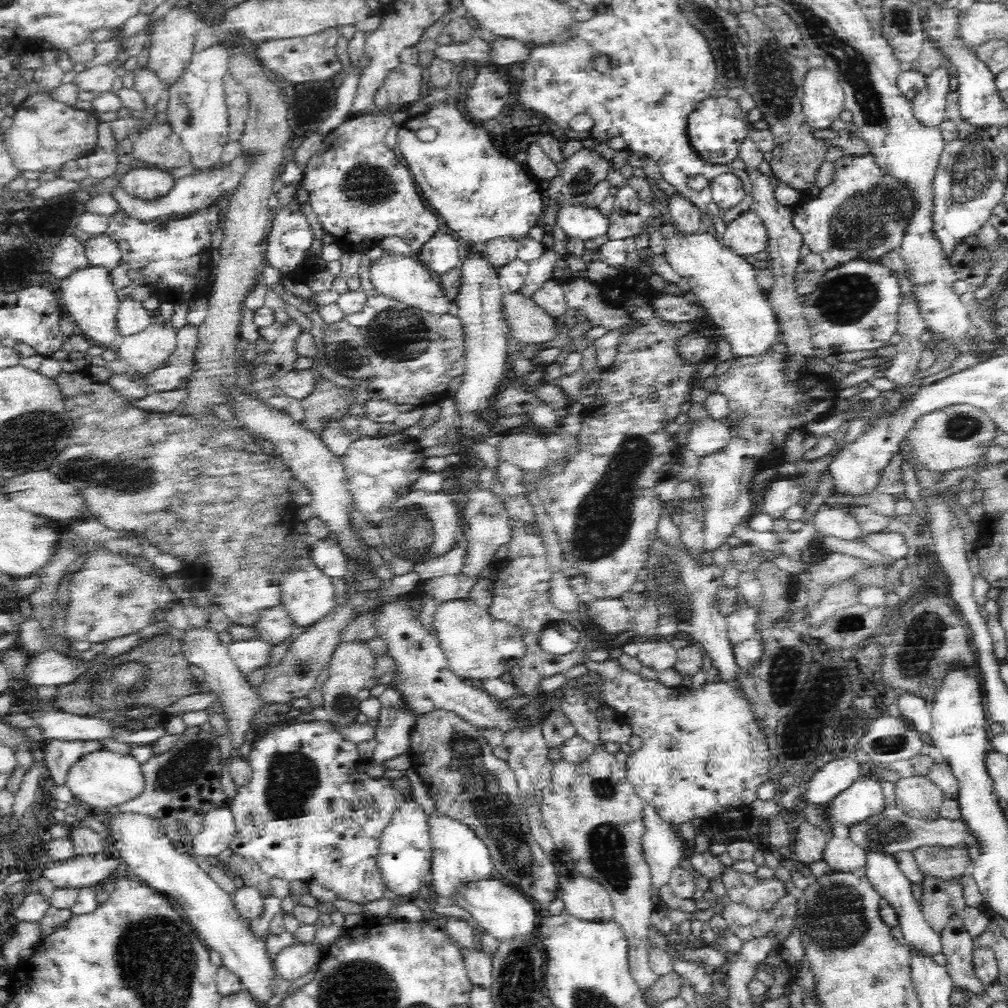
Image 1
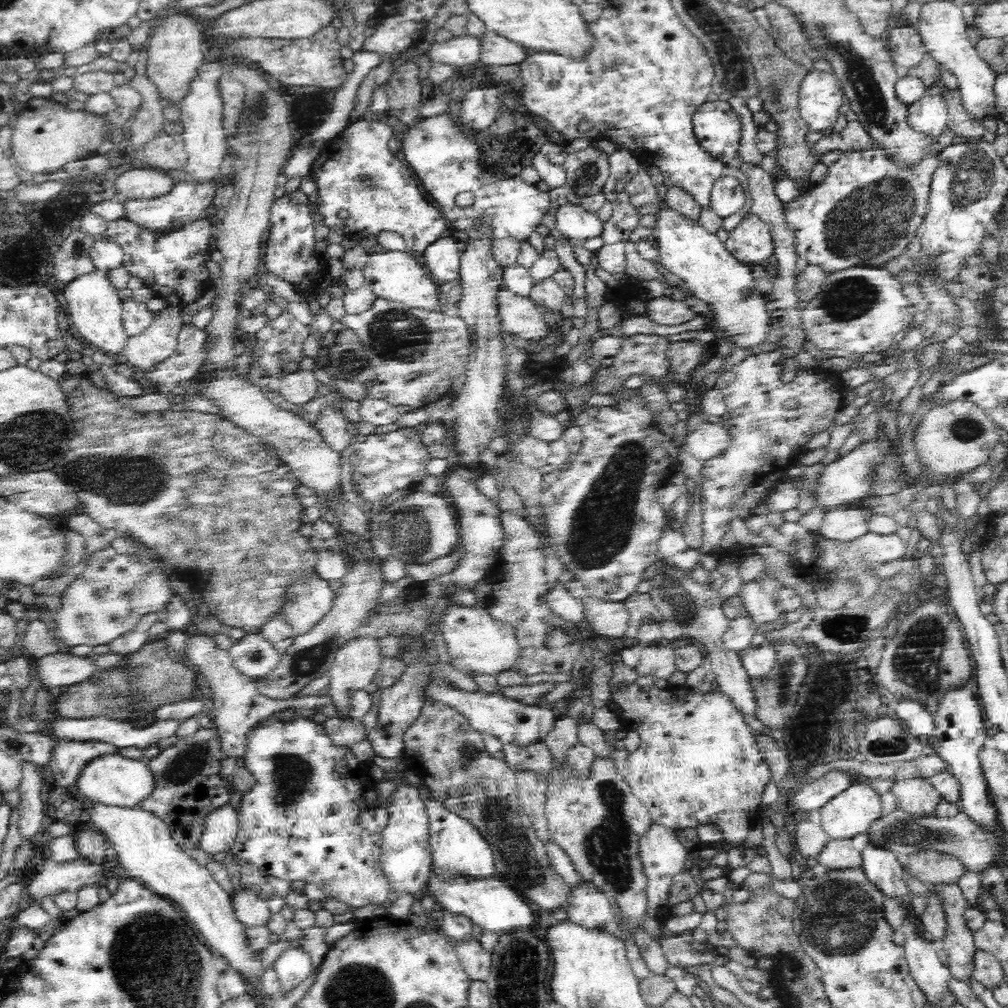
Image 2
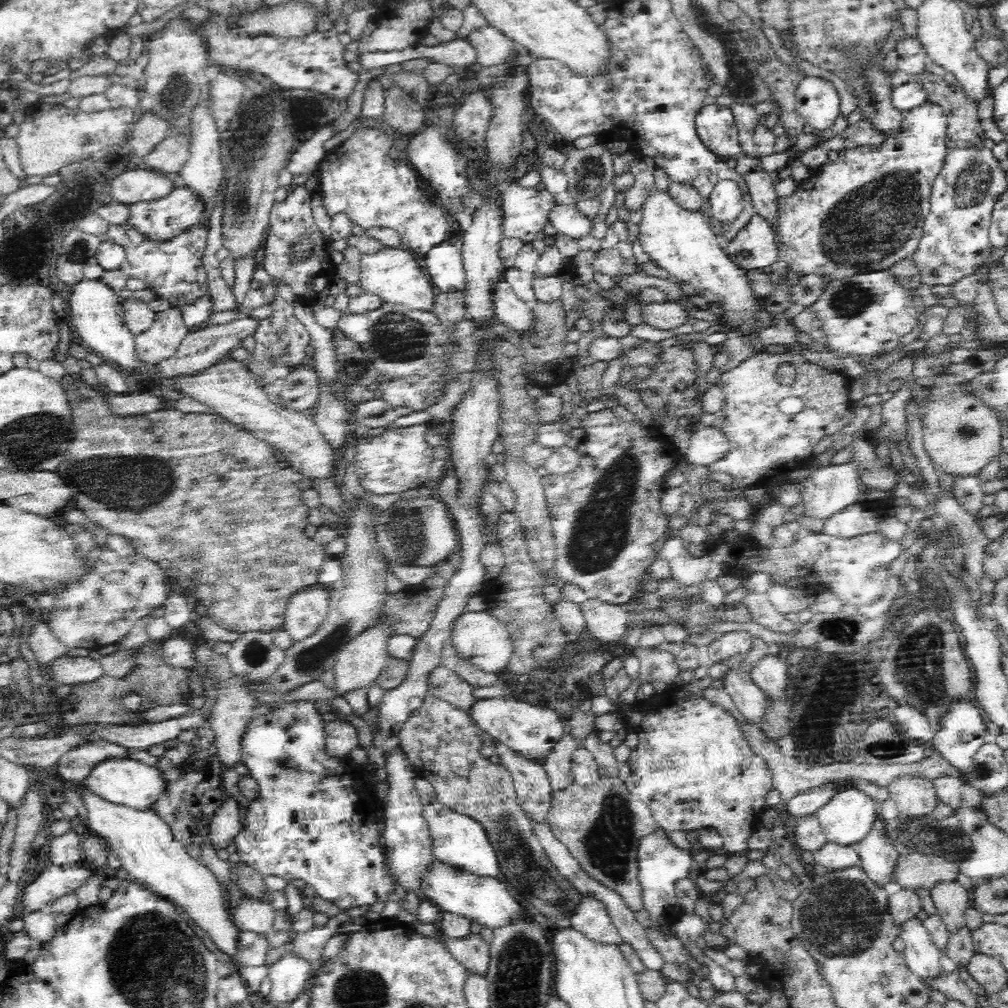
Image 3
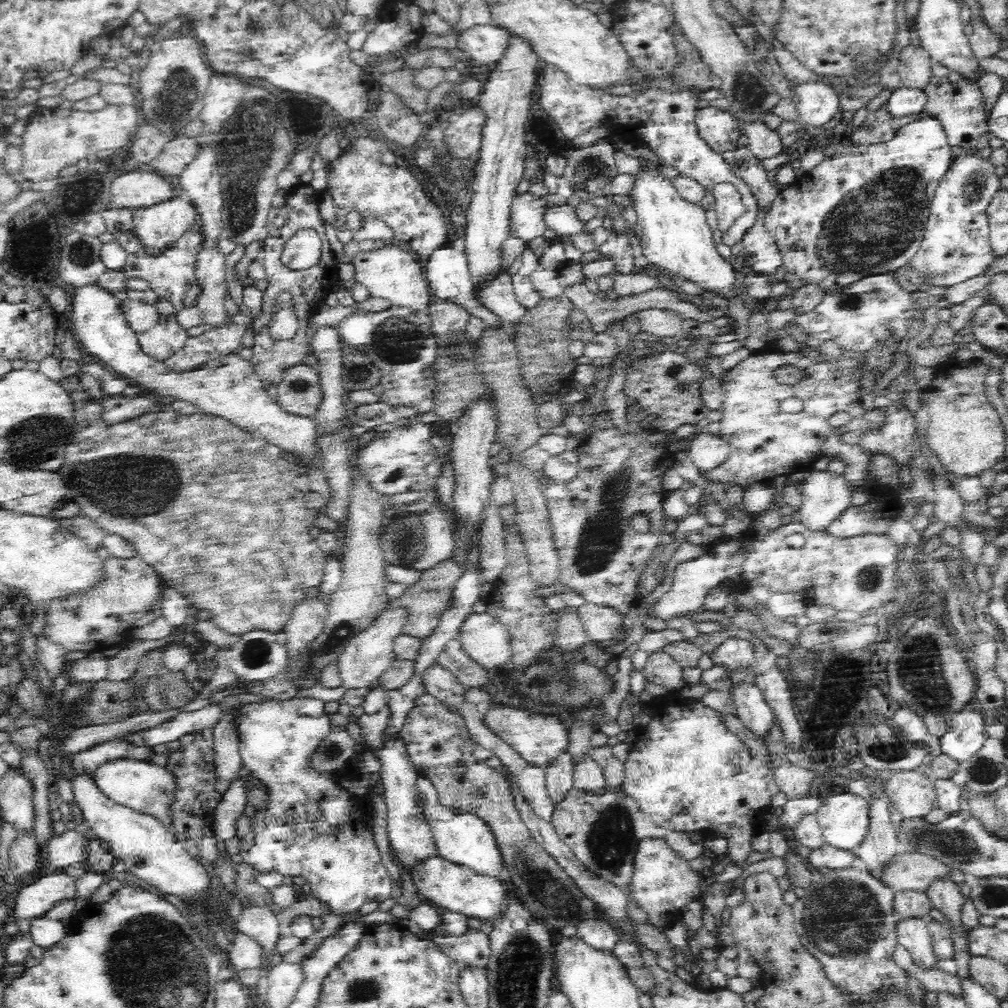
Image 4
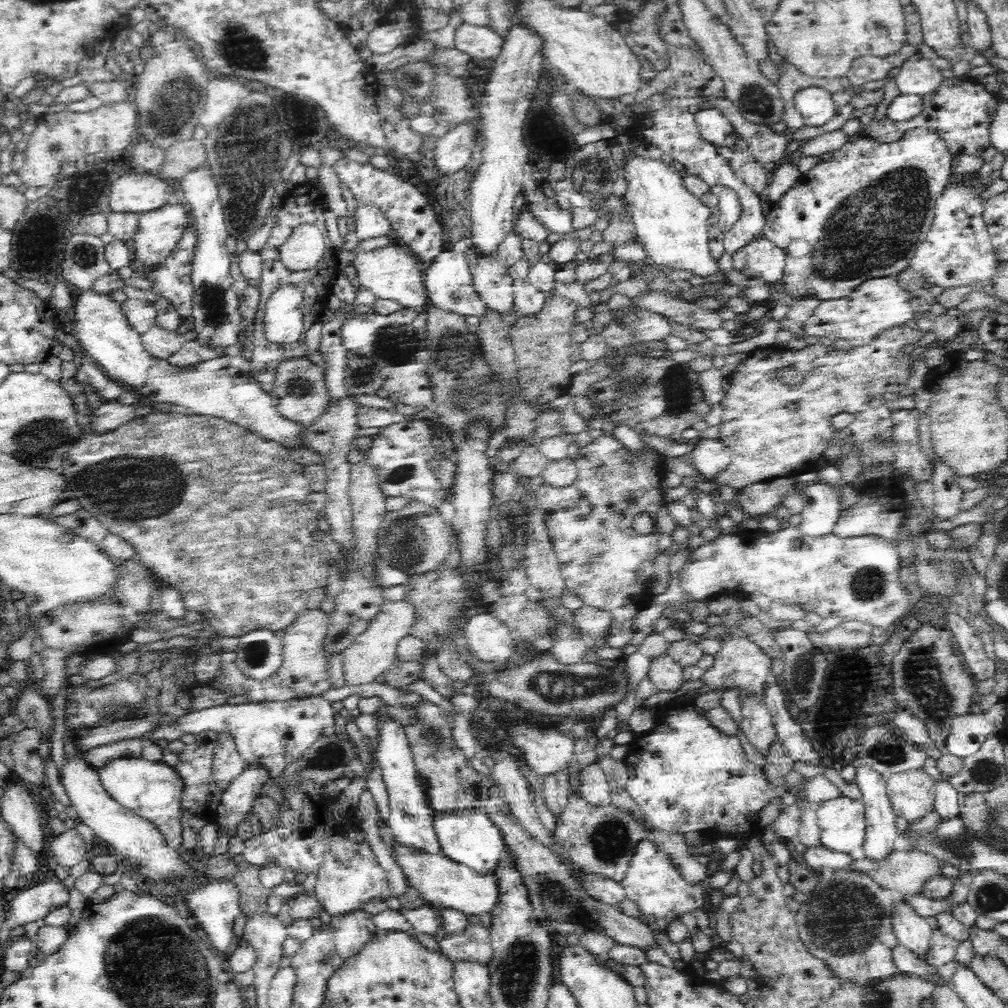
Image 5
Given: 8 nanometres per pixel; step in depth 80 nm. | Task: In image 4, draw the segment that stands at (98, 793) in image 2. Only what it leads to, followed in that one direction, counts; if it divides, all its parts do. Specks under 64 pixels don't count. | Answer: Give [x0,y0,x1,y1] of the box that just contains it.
[93,759,178,832]

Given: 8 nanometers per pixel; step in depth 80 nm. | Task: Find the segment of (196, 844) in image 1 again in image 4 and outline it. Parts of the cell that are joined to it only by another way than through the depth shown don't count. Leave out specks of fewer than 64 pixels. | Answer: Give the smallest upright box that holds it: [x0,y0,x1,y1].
[212,772,259,842]

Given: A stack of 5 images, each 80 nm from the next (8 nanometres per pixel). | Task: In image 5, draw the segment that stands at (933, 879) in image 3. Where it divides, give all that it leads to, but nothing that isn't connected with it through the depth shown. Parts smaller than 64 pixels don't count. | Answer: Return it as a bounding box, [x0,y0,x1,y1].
[846,850,942,896]

